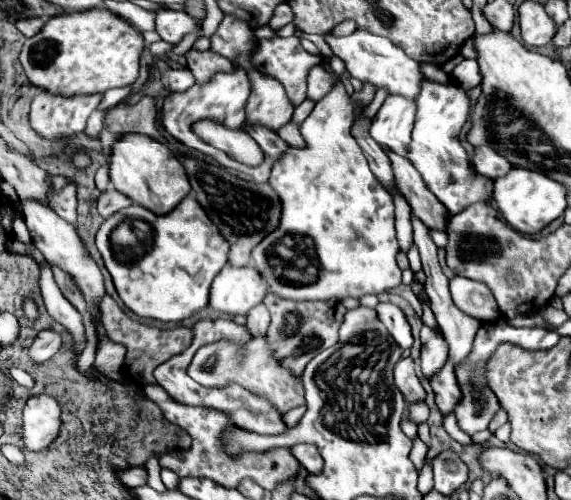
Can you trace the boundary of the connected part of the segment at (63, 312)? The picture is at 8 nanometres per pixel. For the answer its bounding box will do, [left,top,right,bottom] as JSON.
[39,264,85,356]

